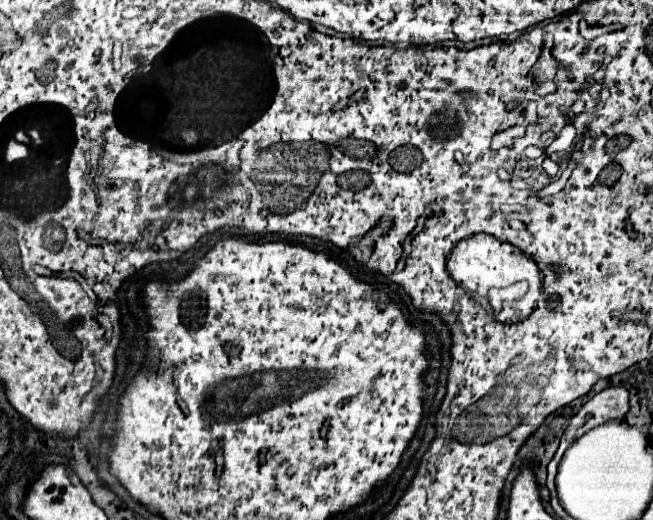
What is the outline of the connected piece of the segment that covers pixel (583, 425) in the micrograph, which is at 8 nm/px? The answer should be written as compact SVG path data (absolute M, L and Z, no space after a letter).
M609 386L603 392L595 394L589 402L583 404L583 408L573 416L571 424L567 426L567 430L561 436L561 446L557 450L557 454L553 456L553 460L549 462L549 478L547 478L547 488L549 492L555 490L555 476L557 476L557 466L561 456L565 454L565 450L585 432L589 432L591 428L595 428L597 424L605 424L609 420L617 420L623 418L629 410L629 390L623 386Z

